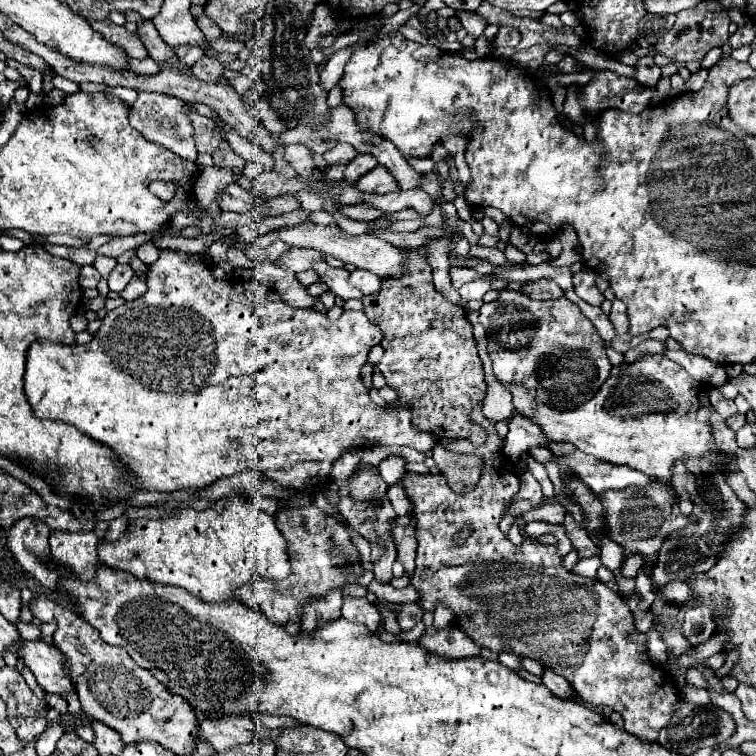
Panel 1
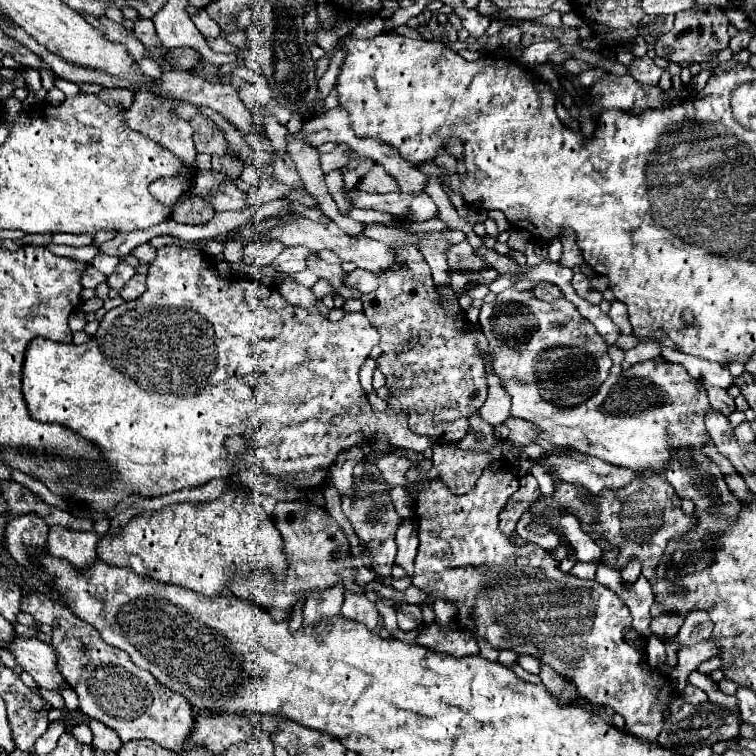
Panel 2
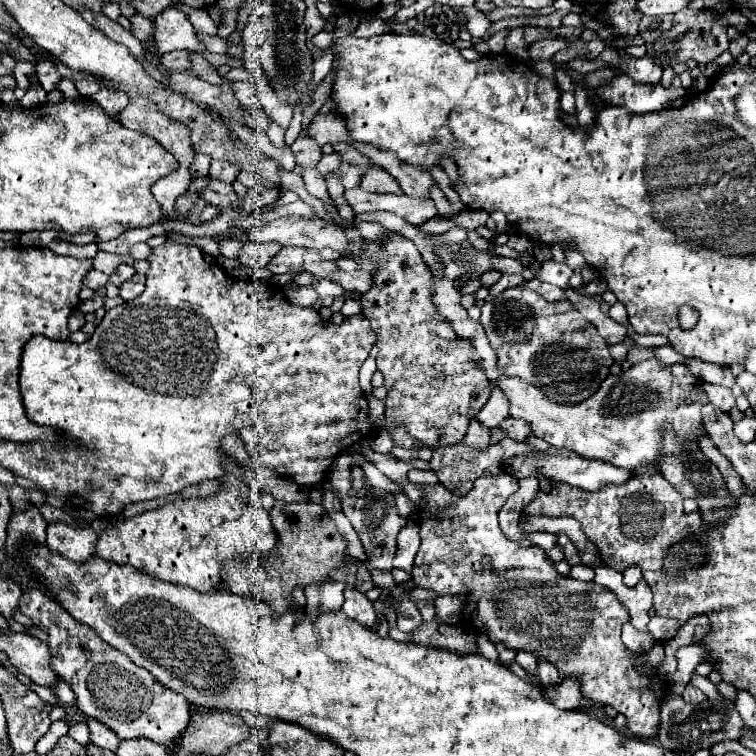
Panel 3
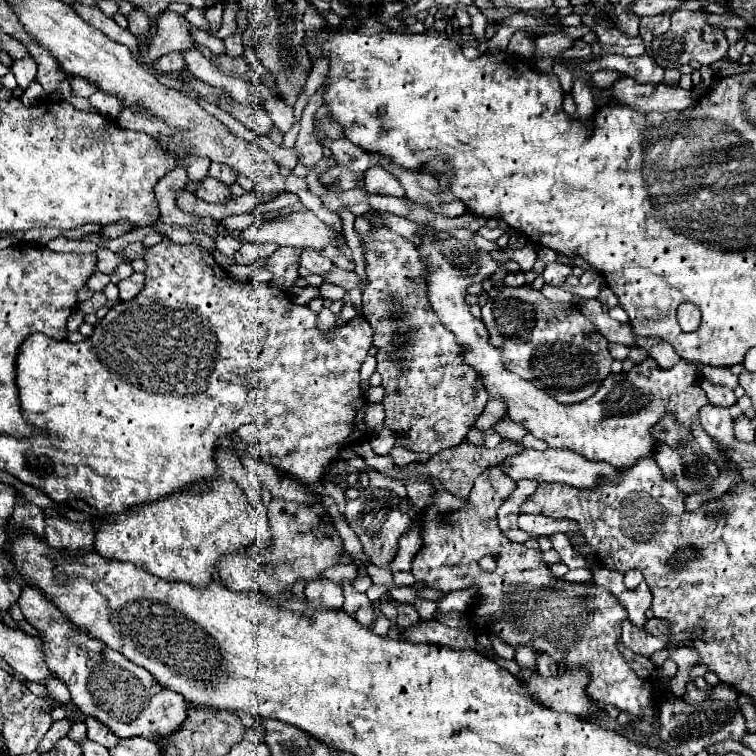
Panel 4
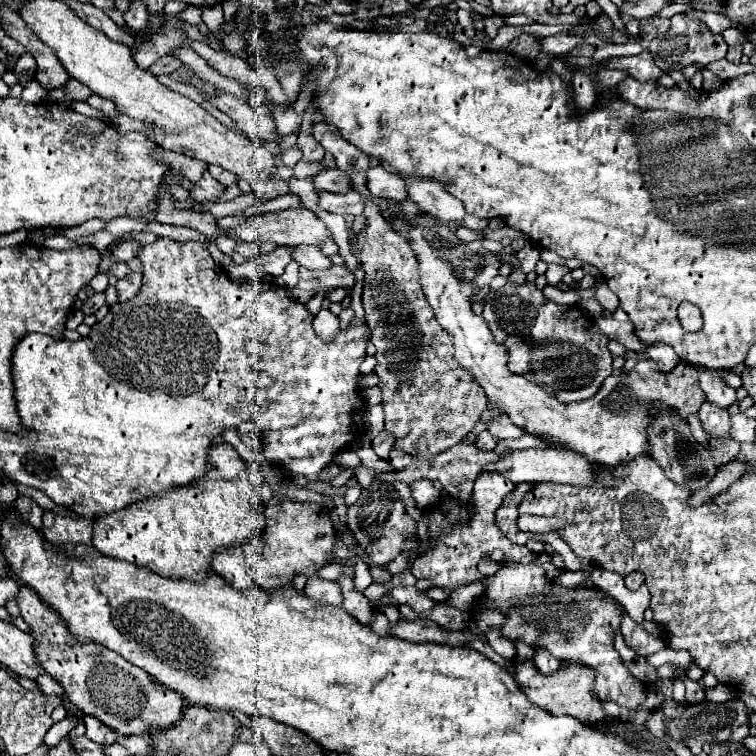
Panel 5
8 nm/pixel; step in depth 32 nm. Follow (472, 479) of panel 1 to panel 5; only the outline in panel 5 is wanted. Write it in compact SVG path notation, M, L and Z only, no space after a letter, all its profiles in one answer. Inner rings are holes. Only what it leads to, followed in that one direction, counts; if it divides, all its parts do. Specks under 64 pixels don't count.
M456 444L454 448L448 448L448 450L432 456L432 458L428 458L428 456L426 456L426 458L424 458L424 456L422 456L422 458L416 458L408 468L404 468L404 470L400 470L400 472L383 473L361 466L355 470L352 476L362 488L368 488L375 476L385 482L396 482L396 480L398 480L398 482L406 482L406 484L412 484L414 480L420 480L420 478L440 480L442 486L444 486L444 490L446 490L450 496L454 496L454 498L458 498L458 500L462 500L462 502L468 502L468 500L470 500L470 494L472 494L472 486L474 486L476 476L482 472L482 468L484 468L486 464L492 464L492 462L494 462L496 458L500 458L500 456L504 456L504 452L498 454L496 450L490 450L490 452L488 452L488 450L478 450L474 444Z

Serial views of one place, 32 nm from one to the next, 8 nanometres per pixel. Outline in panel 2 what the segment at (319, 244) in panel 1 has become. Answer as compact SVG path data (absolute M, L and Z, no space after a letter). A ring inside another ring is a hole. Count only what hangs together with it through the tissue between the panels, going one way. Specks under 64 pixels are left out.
M300 218L296 222L280 224L280 226L272 228L272 230L256 234L256 240L270 240L270 238L276 238L276 240L280 240L286 246L306 246L312 252L332 250L340 260L354 262L358 268L364 268L364 270L374 272L374 274L384 272L384 268L388 268L388 264L392 264L392 248L388 244L384 244L380 240L374 240L374 238L366 238L364 234L360 234L360 236L348 236L334 222L322 224L322 222L312 222L308 218Z

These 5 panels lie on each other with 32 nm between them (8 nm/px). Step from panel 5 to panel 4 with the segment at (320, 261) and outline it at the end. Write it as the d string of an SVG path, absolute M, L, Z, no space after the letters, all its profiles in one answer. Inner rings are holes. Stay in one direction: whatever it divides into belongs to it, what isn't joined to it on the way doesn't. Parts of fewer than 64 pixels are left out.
M302 250L302 256L300 256L300 266L304 266L308 272L316 274L316 276L324 276L328 274L332 268L334 268L334 262L332 260L326 260L318 250Z

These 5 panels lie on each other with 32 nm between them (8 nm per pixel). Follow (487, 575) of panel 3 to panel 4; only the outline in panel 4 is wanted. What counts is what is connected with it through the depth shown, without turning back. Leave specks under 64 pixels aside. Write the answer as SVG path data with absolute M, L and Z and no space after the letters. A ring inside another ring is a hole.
M500 474L498 478L486 478L480 476L474 482L474 488L468 496L468 500L460 500L452 496L446 488L436 488L432 492L432 502L424 508L424 530L422 530L422 548L414 557L411 572L416 582L422 582L428 588L440 590L442 594L450 594L456 590L476 588L474 602L468 608L468 616L472 620L484 620L484 626L490 634L504 640L512 648L526 646L534 652L544 652L552 656L558 662L558 668L562 672L574 672L584 670L590 674L588 680L588 696L602 704L614 704L620 712L628 712L630 716L638 716L638 720L632 724L634 730L642 732L644 736L654 734L654 726L658 722L658 702L654 700L654 694L658 692L658 684L644 680L636 676L636 672L630 668L630 664L624 660L620 652L620 624L624 618L628 618L626 608L616 600L614 594L610 594L606 588L588 582L566 582L562 578L556 578L548 564L542 560L542 550L530 550L526 546L518 546L510 542L498 528L496 510L500 508L502 498L510 496L514 480ZM486 554L494 556L496 570L488 572L482 570L478 560Z

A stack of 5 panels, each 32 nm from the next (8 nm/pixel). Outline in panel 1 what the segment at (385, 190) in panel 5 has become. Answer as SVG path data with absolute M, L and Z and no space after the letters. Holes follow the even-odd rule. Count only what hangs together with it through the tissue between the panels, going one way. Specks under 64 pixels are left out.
M380 164L368 174L360 176L356 186L358 190L368 192L368 194L390 194L390 192L400 190L400 184L396 182L396 178L388 172L386 166L380 166Z

